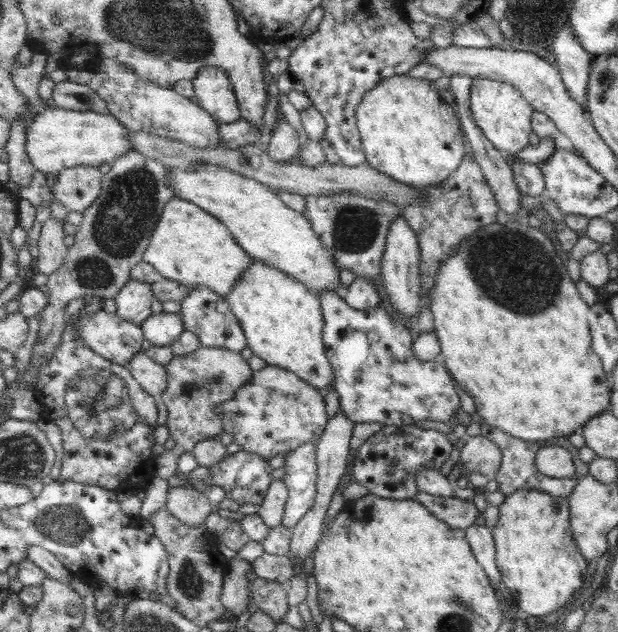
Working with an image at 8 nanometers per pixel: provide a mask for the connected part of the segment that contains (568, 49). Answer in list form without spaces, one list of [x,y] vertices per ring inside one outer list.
[[[570,22],[560,28],[555,38],[554,53],[562,73],[563,83],[571,96],[586,110],[586,92],[588,90],[589,64],[592,54],[586,53],[577,44]]]

